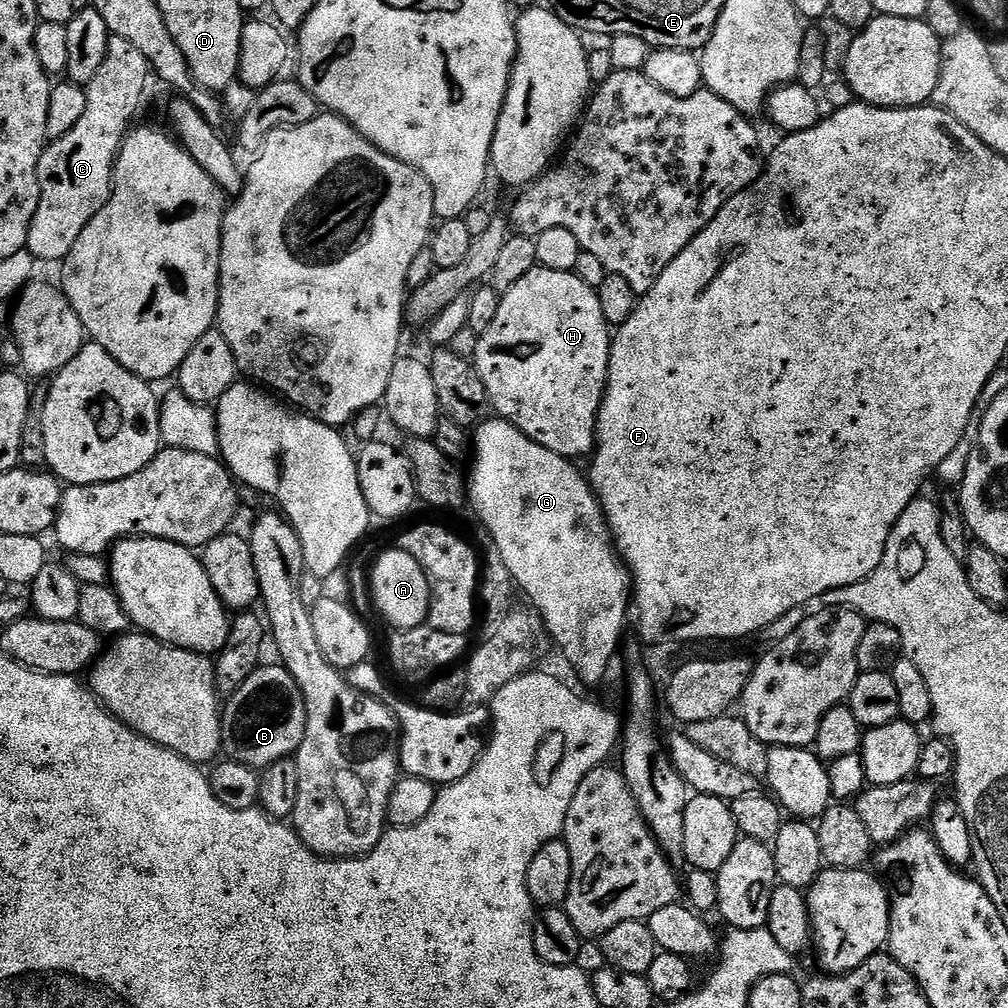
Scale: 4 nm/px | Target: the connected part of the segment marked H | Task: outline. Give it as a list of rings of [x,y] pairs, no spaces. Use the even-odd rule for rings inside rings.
[[[535,266],[514,282],[499,300],[500,305],[492,312],[492,321],[479,333],[474,359],[476,378],[484,385],[491,411],[493,408],[499,419],[507,420],[526,434],[526,438],[546,450],[554,450],[554,454],[587,457],[594,448],[596,413],[607,377],[610,347],[610,325],[600,309],[596,288],[575,271],[559,272]]]

